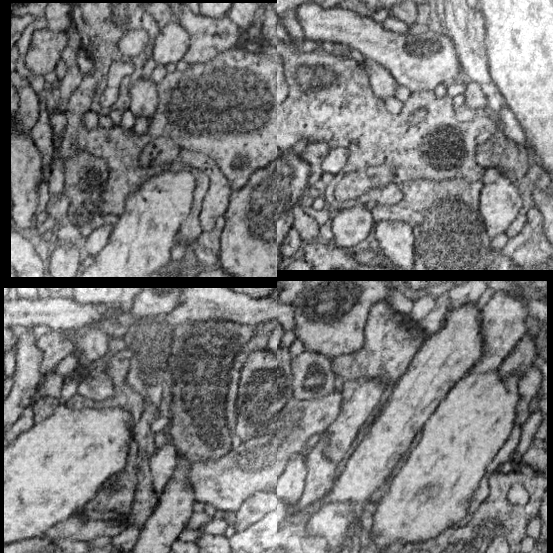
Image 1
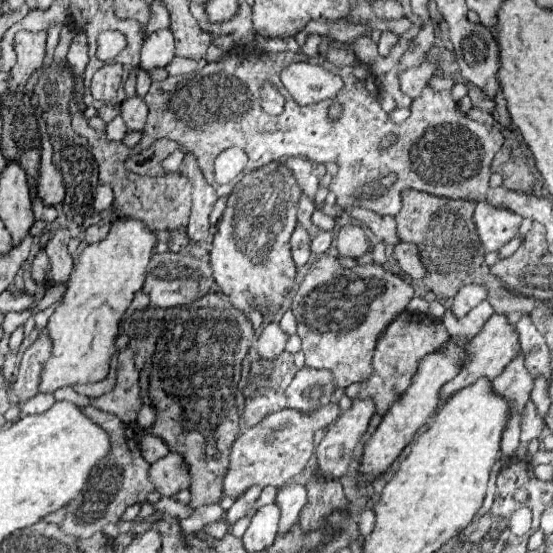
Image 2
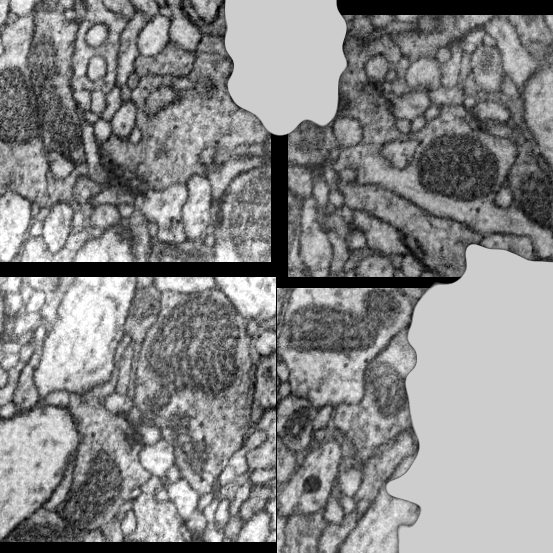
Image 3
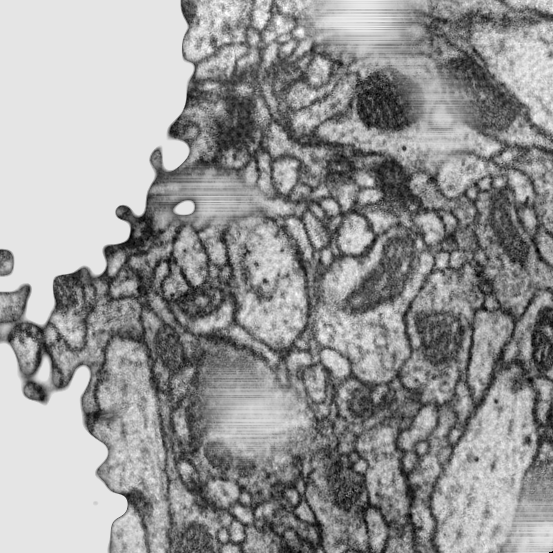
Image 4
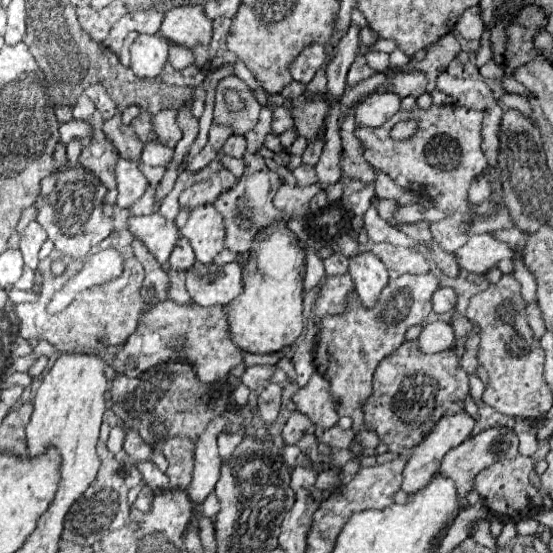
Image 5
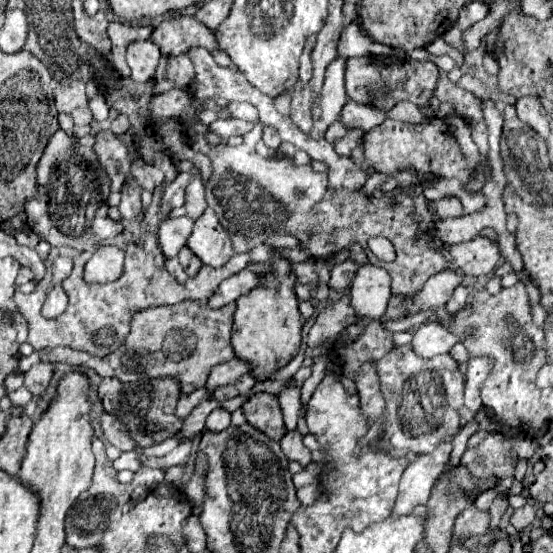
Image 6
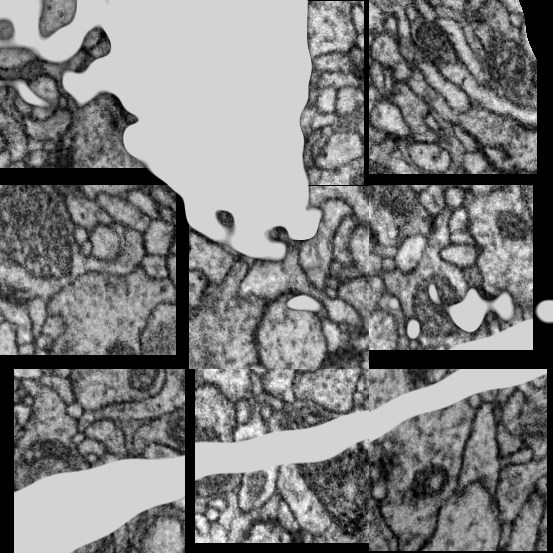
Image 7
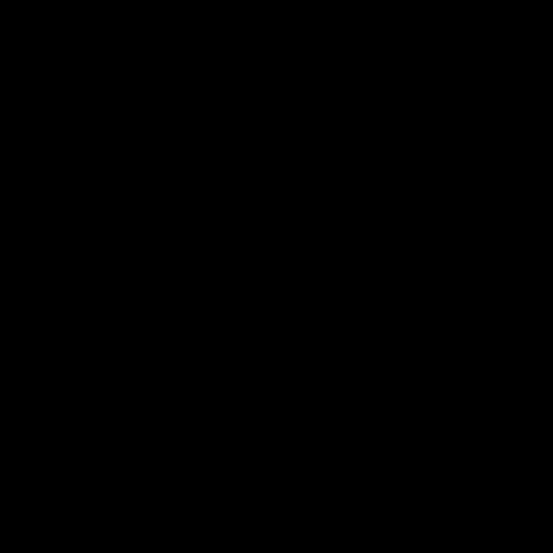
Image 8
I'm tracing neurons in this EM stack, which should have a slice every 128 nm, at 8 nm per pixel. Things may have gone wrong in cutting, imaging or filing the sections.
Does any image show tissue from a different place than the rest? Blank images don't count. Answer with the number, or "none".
none

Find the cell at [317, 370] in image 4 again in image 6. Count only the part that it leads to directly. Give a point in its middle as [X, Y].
[263, 410]

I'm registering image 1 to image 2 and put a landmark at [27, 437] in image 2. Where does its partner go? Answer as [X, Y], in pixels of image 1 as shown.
[31, 448]

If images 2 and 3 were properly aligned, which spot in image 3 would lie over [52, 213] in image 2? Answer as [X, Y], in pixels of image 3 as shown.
[46, 198]

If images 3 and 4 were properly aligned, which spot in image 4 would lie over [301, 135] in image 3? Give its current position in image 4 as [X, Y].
[233, 126]

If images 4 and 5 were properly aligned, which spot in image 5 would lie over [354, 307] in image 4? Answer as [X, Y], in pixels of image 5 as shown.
[338, 333]

